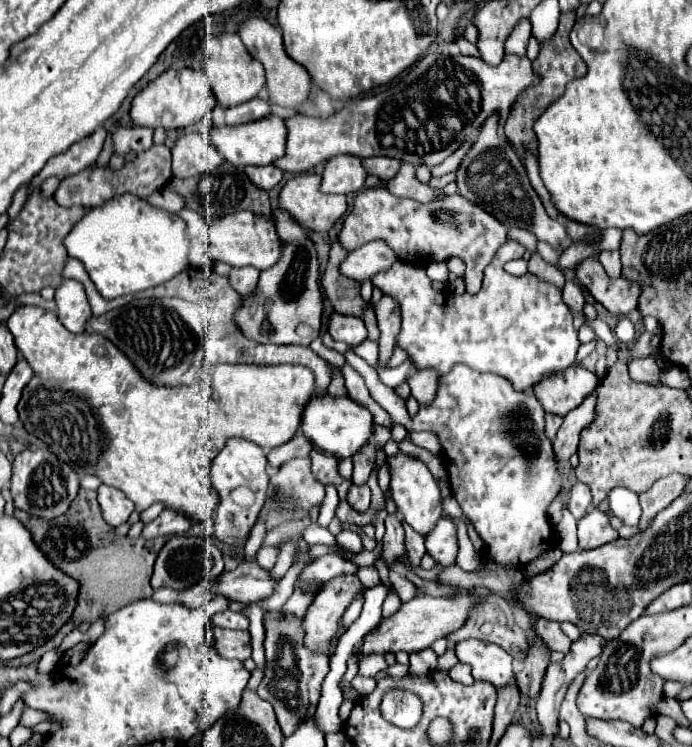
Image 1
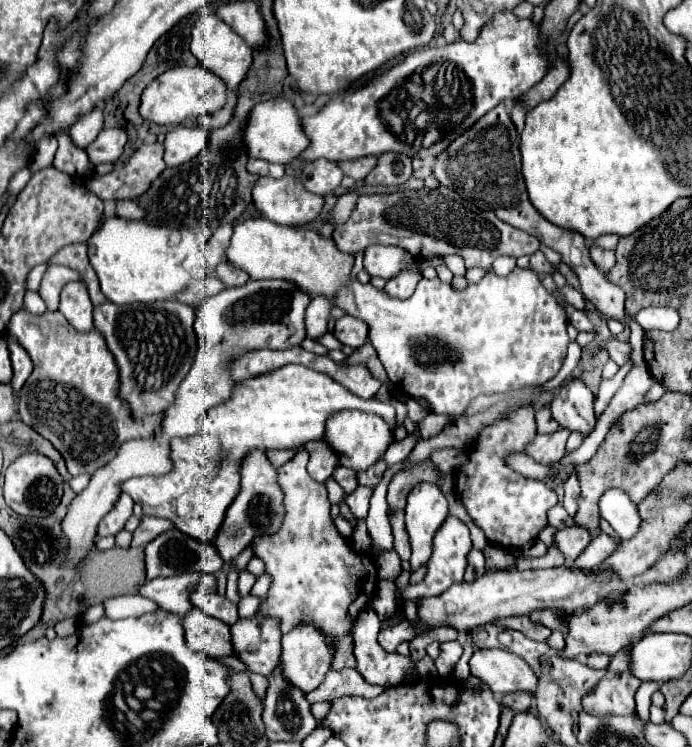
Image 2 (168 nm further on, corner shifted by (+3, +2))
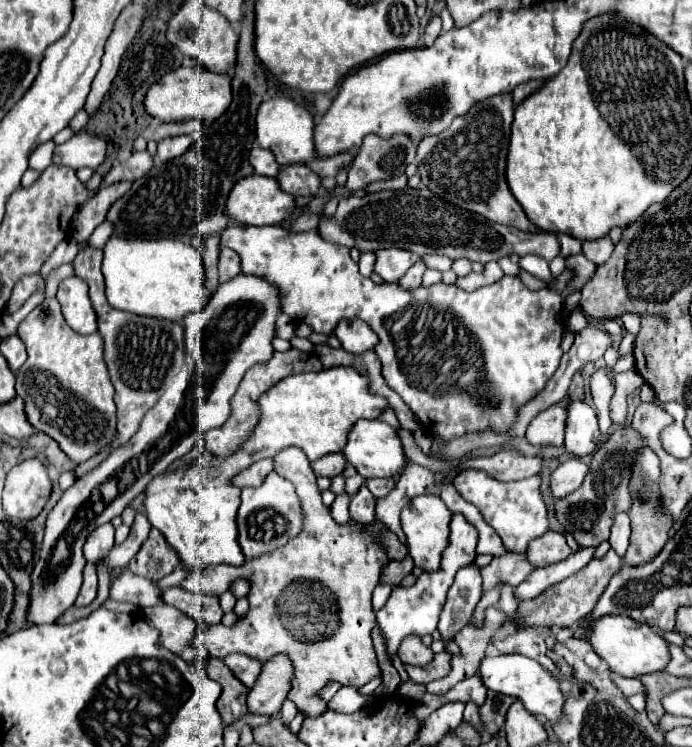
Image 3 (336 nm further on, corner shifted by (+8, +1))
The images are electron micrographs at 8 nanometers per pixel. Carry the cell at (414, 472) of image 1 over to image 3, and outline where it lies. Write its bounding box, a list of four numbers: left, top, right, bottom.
[402,495,452,571]

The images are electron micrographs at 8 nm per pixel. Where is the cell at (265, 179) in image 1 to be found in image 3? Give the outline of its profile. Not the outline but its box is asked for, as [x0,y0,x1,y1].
[250,145,280,177]

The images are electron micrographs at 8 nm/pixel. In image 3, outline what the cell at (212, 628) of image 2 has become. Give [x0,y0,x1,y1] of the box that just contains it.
[144,605,206,655]

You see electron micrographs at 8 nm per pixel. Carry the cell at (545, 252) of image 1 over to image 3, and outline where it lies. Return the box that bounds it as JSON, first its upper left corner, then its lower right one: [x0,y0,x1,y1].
[558,233,582,258]

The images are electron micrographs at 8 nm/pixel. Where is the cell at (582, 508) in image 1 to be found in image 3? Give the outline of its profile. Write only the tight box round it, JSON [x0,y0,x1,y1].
[550,459,588,499]

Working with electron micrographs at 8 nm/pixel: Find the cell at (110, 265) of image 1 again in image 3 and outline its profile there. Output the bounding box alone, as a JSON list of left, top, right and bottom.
[102,235,210,321]

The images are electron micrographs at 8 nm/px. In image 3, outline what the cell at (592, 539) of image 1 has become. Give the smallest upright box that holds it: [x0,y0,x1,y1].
[526,531,572,567]

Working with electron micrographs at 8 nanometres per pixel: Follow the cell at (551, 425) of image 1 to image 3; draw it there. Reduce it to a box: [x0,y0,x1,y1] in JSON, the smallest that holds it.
[526,405,566,445]

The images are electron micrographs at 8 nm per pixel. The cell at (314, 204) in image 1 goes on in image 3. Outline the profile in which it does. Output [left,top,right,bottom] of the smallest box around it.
[226,175,296,225]

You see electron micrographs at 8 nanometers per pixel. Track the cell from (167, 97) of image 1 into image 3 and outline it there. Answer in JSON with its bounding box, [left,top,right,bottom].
[144,65,232,123]

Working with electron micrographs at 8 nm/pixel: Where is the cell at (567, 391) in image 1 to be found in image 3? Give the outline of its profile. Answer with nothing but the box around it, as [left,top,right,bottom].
[566,401,602,455]

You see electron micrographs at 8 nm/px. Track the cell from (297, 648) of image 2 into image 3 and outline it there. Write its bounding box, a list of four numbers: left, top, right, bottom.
[248,655,294,715]

